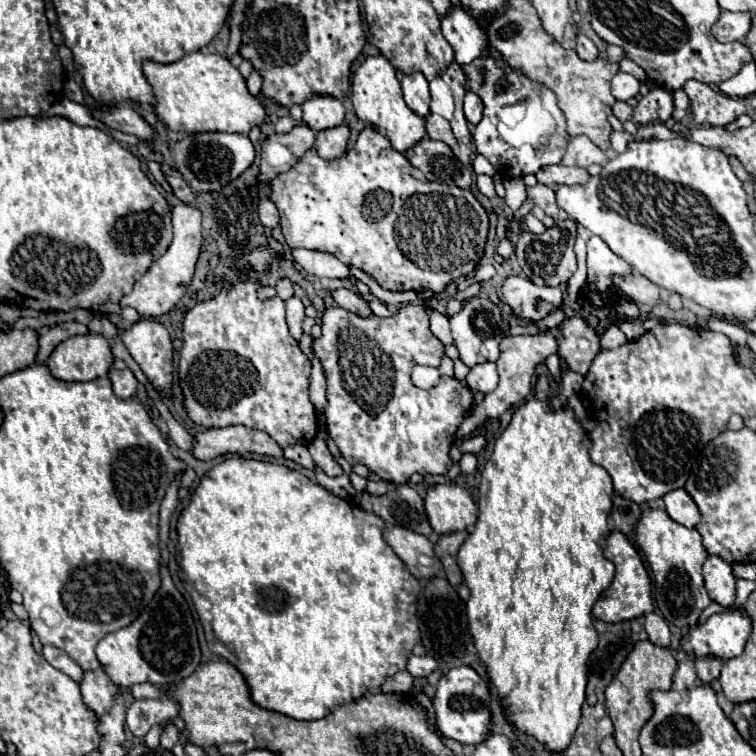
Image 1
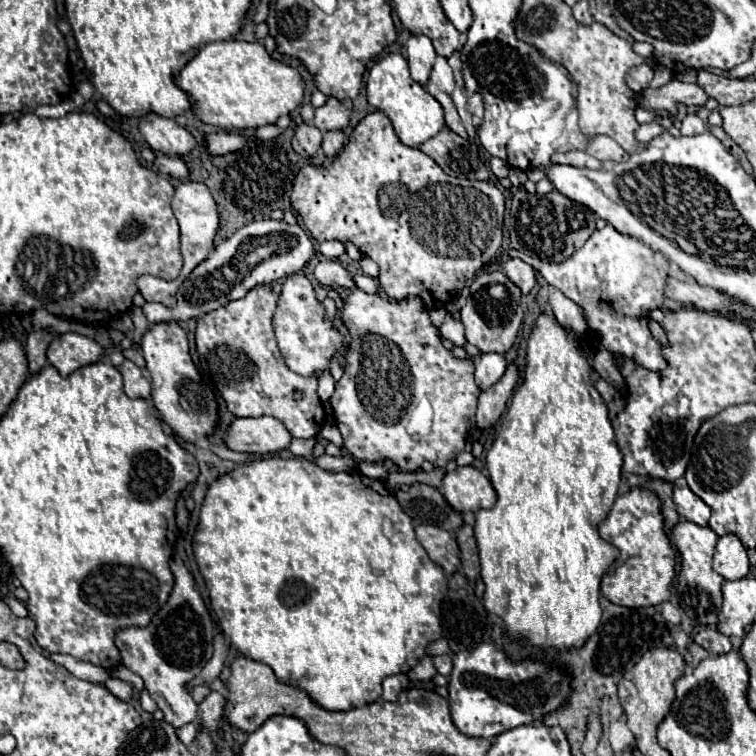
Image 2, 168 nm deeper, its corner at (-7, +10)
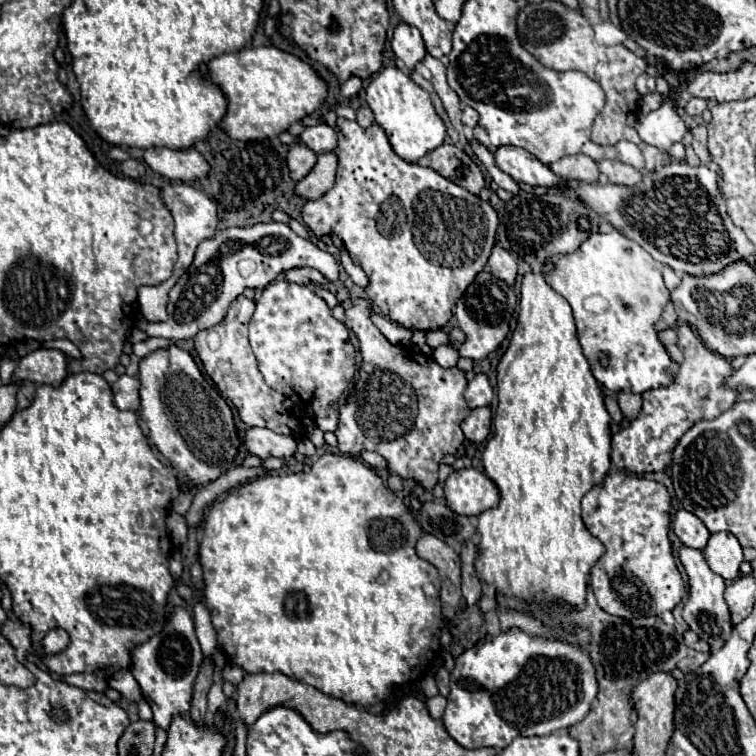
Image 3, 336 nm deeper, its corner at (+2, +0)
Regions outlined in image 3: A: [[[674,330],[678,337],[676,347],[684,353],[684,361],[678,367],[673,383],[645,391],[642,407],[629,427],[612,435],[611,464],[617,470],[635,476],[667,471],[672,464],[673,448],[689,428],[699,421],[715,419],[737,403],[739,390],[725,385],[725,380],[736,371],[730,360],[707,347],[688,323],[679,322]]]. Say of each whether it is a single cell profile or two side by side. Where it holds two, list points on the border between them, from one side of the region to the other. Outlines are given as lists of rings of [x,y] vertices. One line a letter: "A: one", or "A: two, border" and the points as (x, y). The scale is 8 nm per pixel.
A: one

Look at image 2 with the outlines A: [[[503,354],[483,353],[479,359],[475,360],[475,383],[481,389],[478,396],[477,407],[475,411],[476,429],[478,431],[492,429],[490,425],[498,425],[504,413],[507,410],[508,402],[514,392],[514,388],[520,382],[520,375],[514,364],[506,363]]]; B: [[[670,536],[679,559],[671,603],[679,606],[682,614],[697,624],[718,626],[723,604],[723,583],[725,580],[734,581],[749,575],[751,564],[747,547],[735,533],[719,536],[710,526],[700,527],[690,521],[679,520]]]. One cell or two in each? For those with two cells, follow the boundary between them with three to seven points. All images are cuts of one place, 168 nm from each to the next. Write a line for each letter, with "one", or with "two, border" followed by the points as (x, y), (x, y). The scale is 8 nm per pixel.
A: two, border (507, 365), (500, 378), (481, 391)
B: two, border (718, 535), (712, 553), (712, 567), (724, 580)

